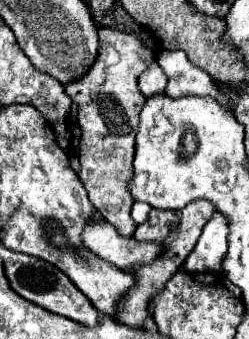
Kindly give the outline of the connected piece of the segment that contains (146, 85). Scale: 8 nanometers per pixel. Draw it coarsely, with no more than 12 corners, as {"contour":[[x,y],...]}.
{"contour":[[152,63],[138,85],[146,97],[164,93],[166,75]]}

